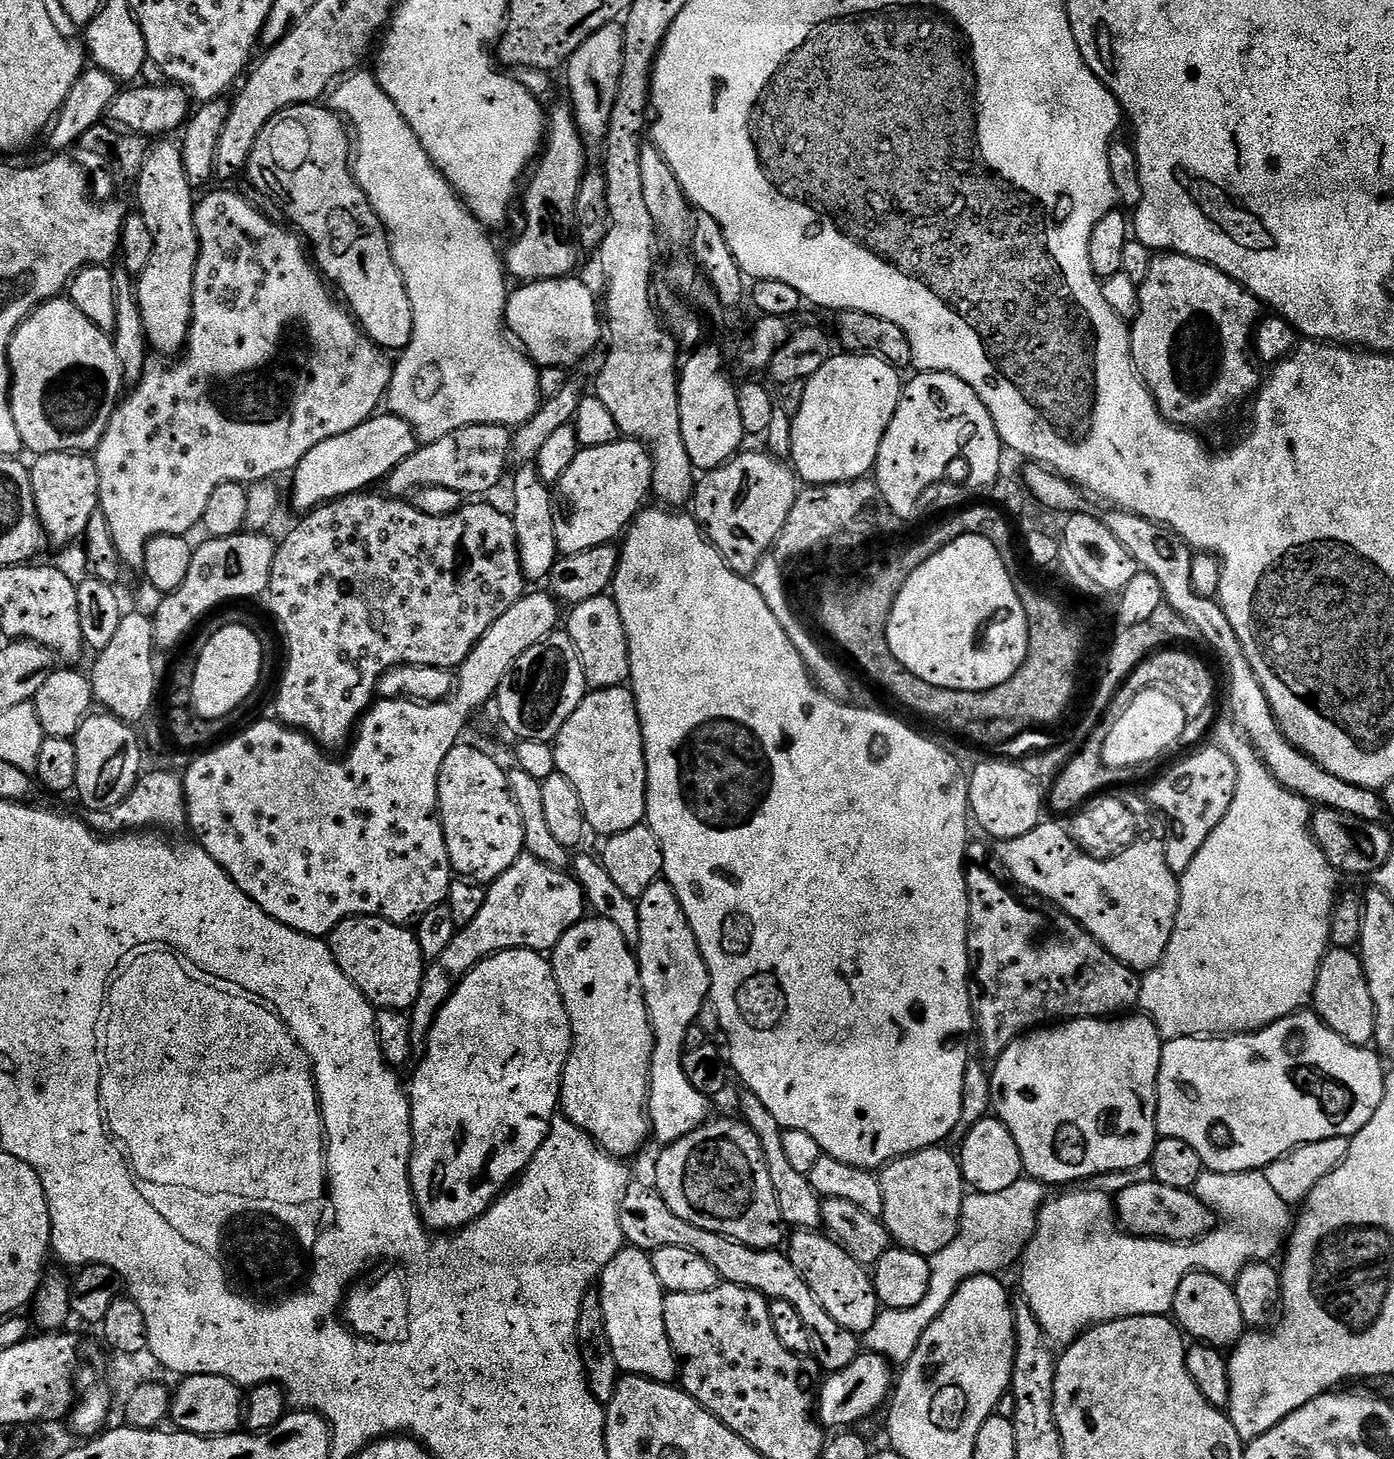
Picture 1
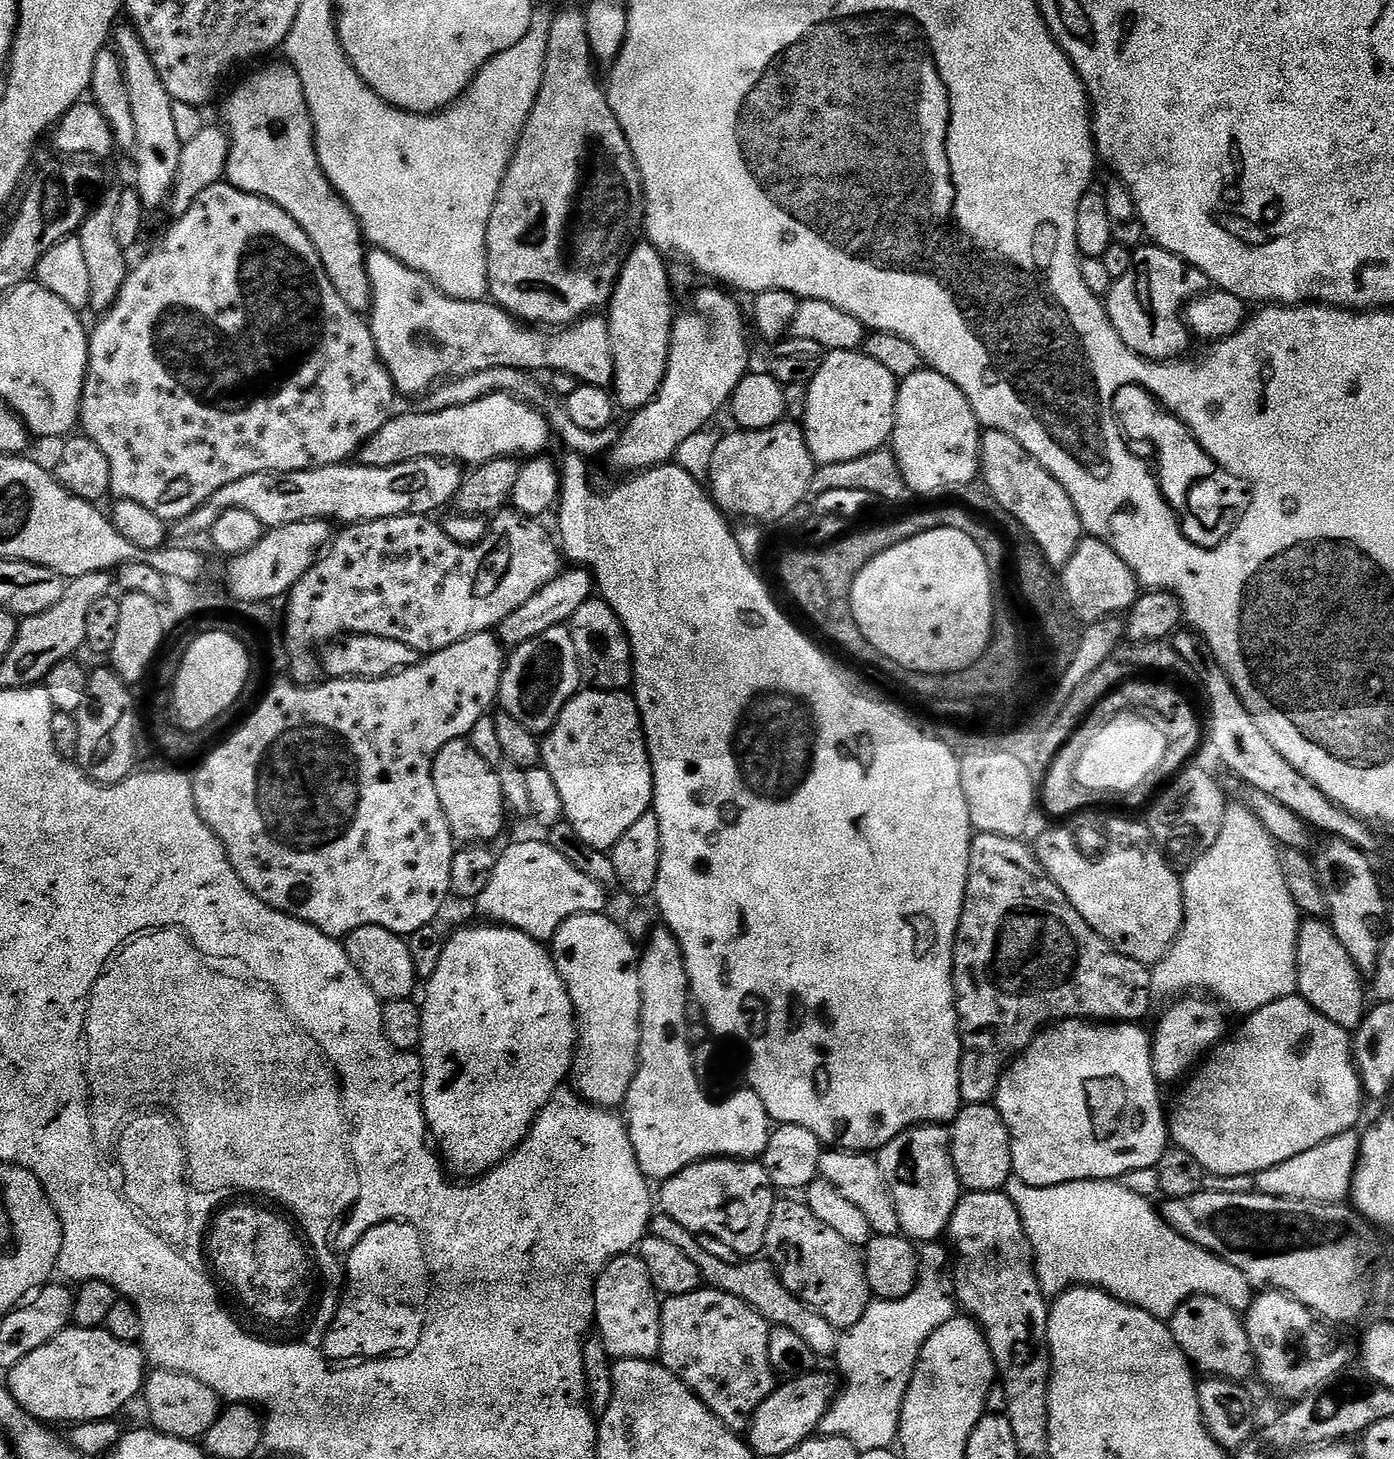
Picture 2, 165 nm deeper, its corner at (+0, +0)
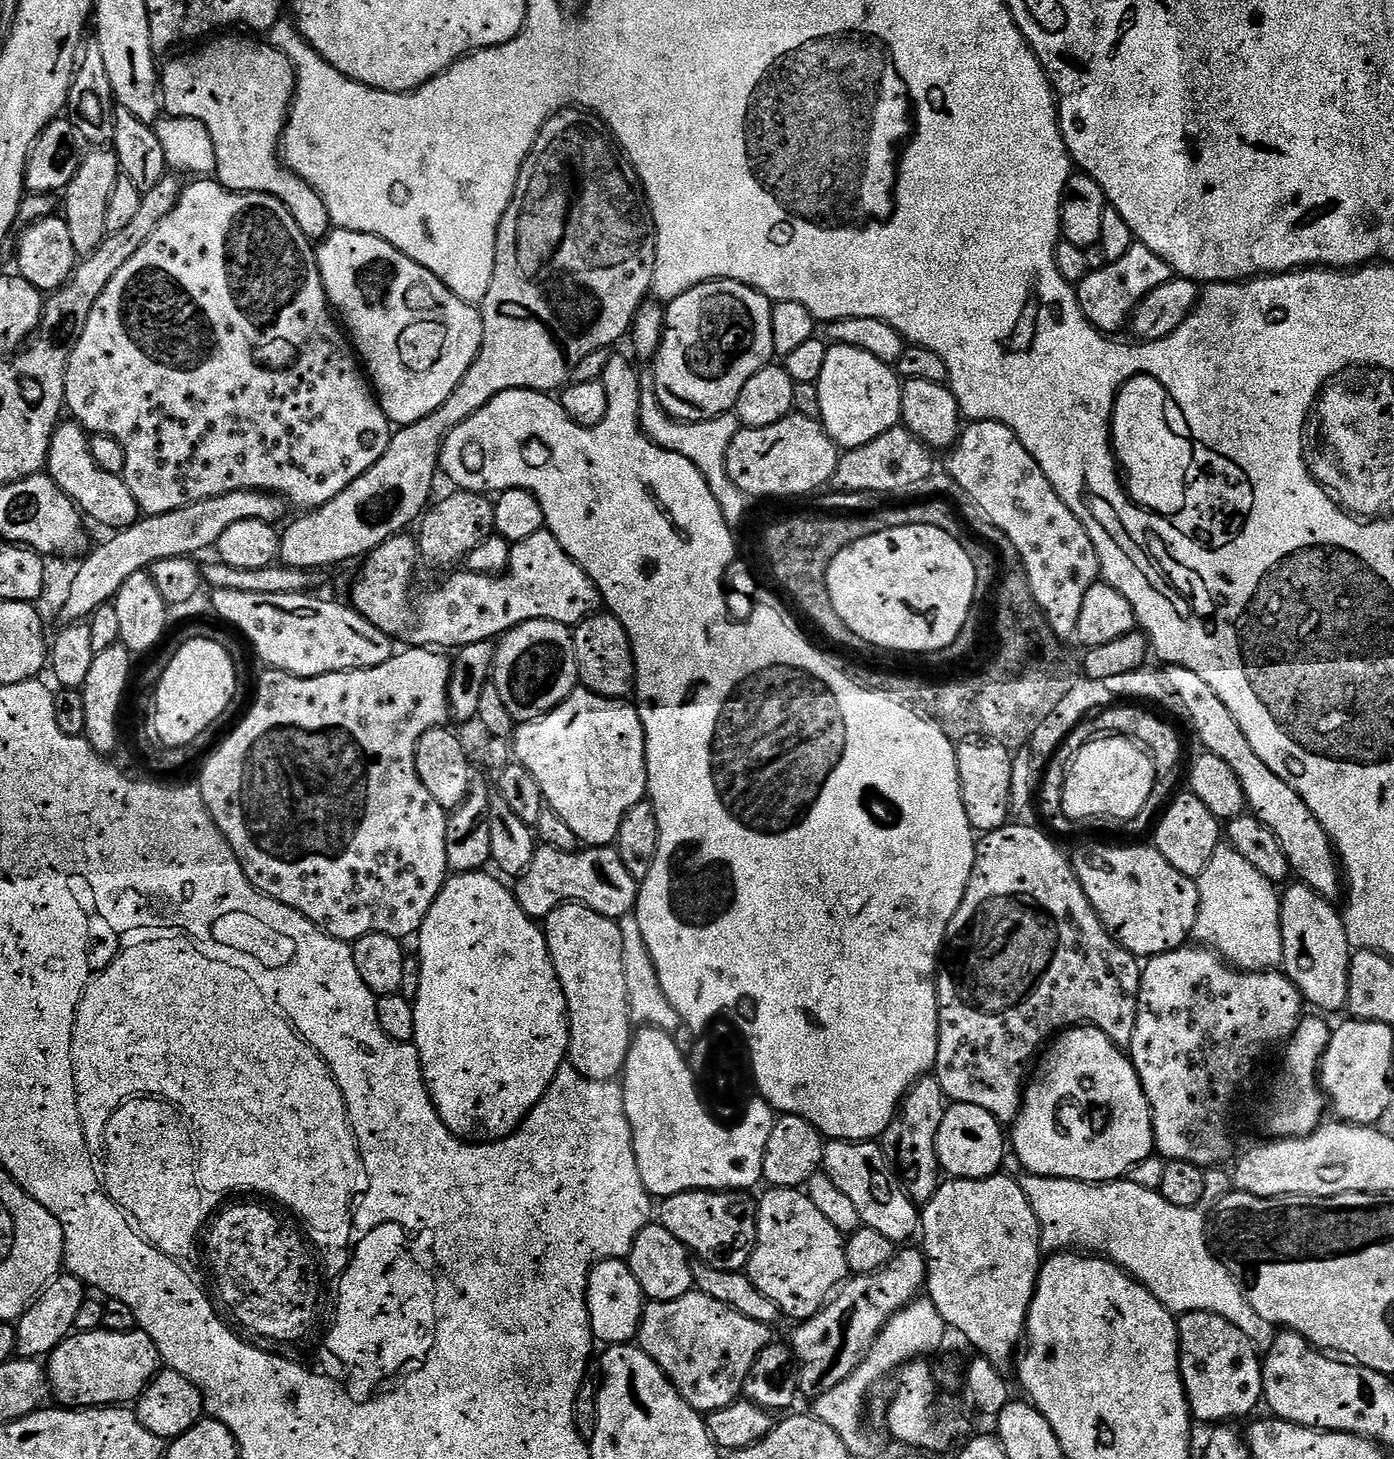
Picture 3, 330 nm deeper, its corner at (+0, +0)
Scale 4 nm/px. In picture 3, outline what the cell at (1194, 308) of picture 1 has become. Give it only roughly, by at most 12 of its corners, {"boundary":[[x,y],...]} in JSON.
{"boundary":[[1145,244],[1075,285],[1082,314],[1116,334],[1172,268]]}

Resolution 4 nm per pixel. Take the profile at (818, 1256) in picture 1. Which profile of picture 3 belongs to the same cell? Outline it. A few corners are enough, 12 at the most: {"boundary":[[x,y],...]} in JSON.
{"boundary":[[799,1188],[756,1206],[746,1275],[792,1322],[849,1279],[845,1233]]}

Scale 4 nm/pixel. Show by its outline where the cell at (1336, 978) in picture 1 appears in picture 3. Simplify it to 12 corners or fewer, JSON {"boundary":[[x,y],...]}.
{"boundary":[[1331,899],[1280,901],[1283,971],[1321,1013],[1347,1009],[1354,951]]}

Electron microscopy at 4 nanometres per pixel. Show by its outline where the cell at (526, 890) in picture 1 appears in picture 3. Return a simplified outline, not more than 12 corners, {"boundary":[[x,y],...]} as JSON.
{"boundary":[[540,846],[515,881],[537,922],[563,904],[619,921],[638,882],[615,847]]}

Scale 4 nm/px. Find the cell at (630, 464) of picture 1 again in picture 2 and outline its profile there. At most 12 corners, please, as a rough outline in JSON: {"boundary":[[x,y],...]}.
{"boundary":[[719,287],[675,317],[668,373],[610,459],[669,463],[731,401],[746,312]]}

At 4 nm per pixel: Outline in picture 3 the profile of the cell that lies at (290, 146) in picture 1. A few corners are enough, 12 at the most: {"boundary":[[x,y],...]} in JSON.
{"boundary":[[224,34],[160,72],[163,111],[203,122],[214,176],[319,241],[326,202],[280,153],[296,71]]}

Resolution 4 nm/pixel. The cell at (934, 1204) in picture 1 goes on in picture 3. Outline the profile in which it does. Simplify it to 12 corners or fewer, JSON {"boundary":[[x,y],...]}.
{"boundary":[[935,1075],[912,1085],[882,1137],[920,1206],[942,1183],[936,1139],[946,1097]]}

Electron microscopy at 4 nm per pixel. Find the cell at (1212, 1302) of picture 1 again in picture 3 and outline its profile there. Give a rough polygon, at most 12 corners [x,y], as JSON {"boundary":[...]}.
{"boundary":[[1218,1314],[1179,1317],[1180,1377],[1208,1426],[1264,1395],[1262,1356]]}

